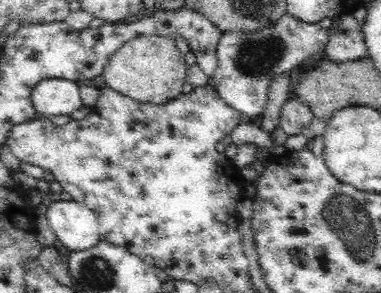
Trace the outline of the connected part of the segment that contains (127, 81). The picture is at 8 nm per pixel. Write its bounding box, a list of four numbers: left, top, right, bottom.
[101,34,188,106]

